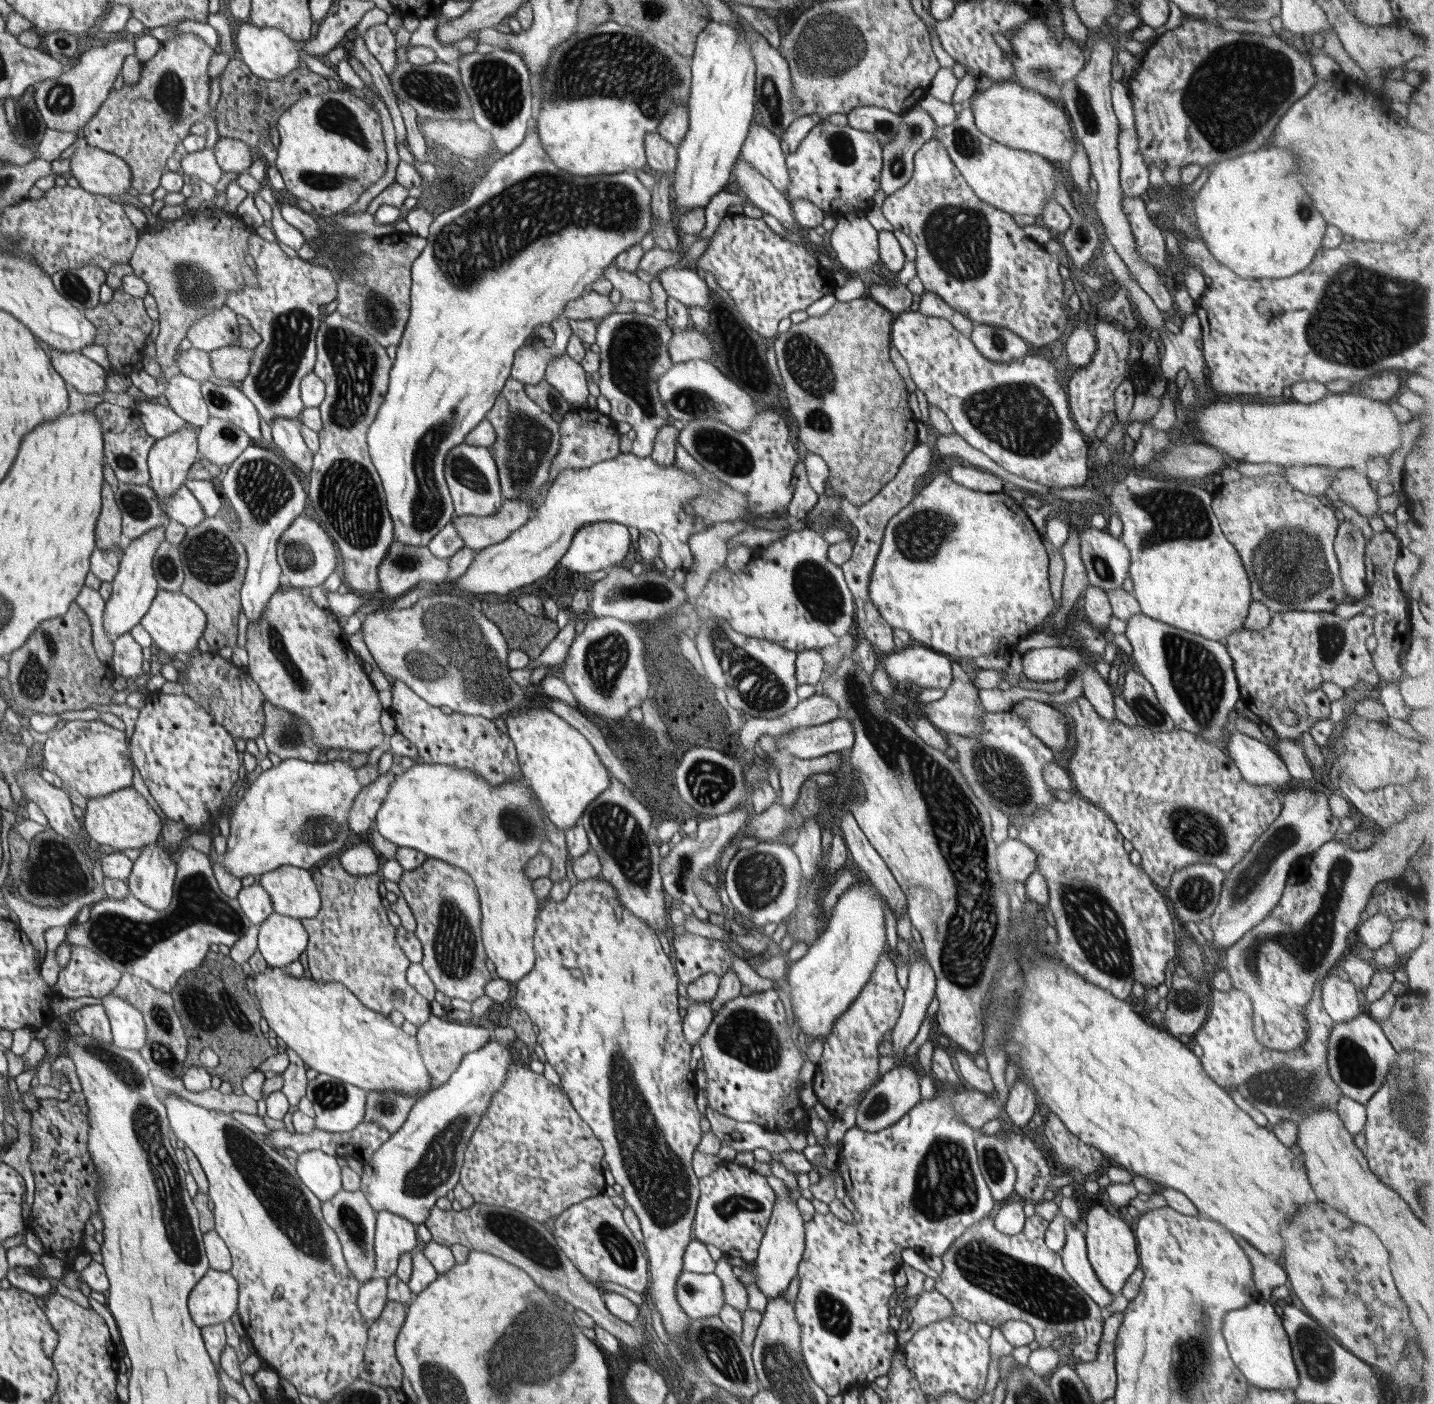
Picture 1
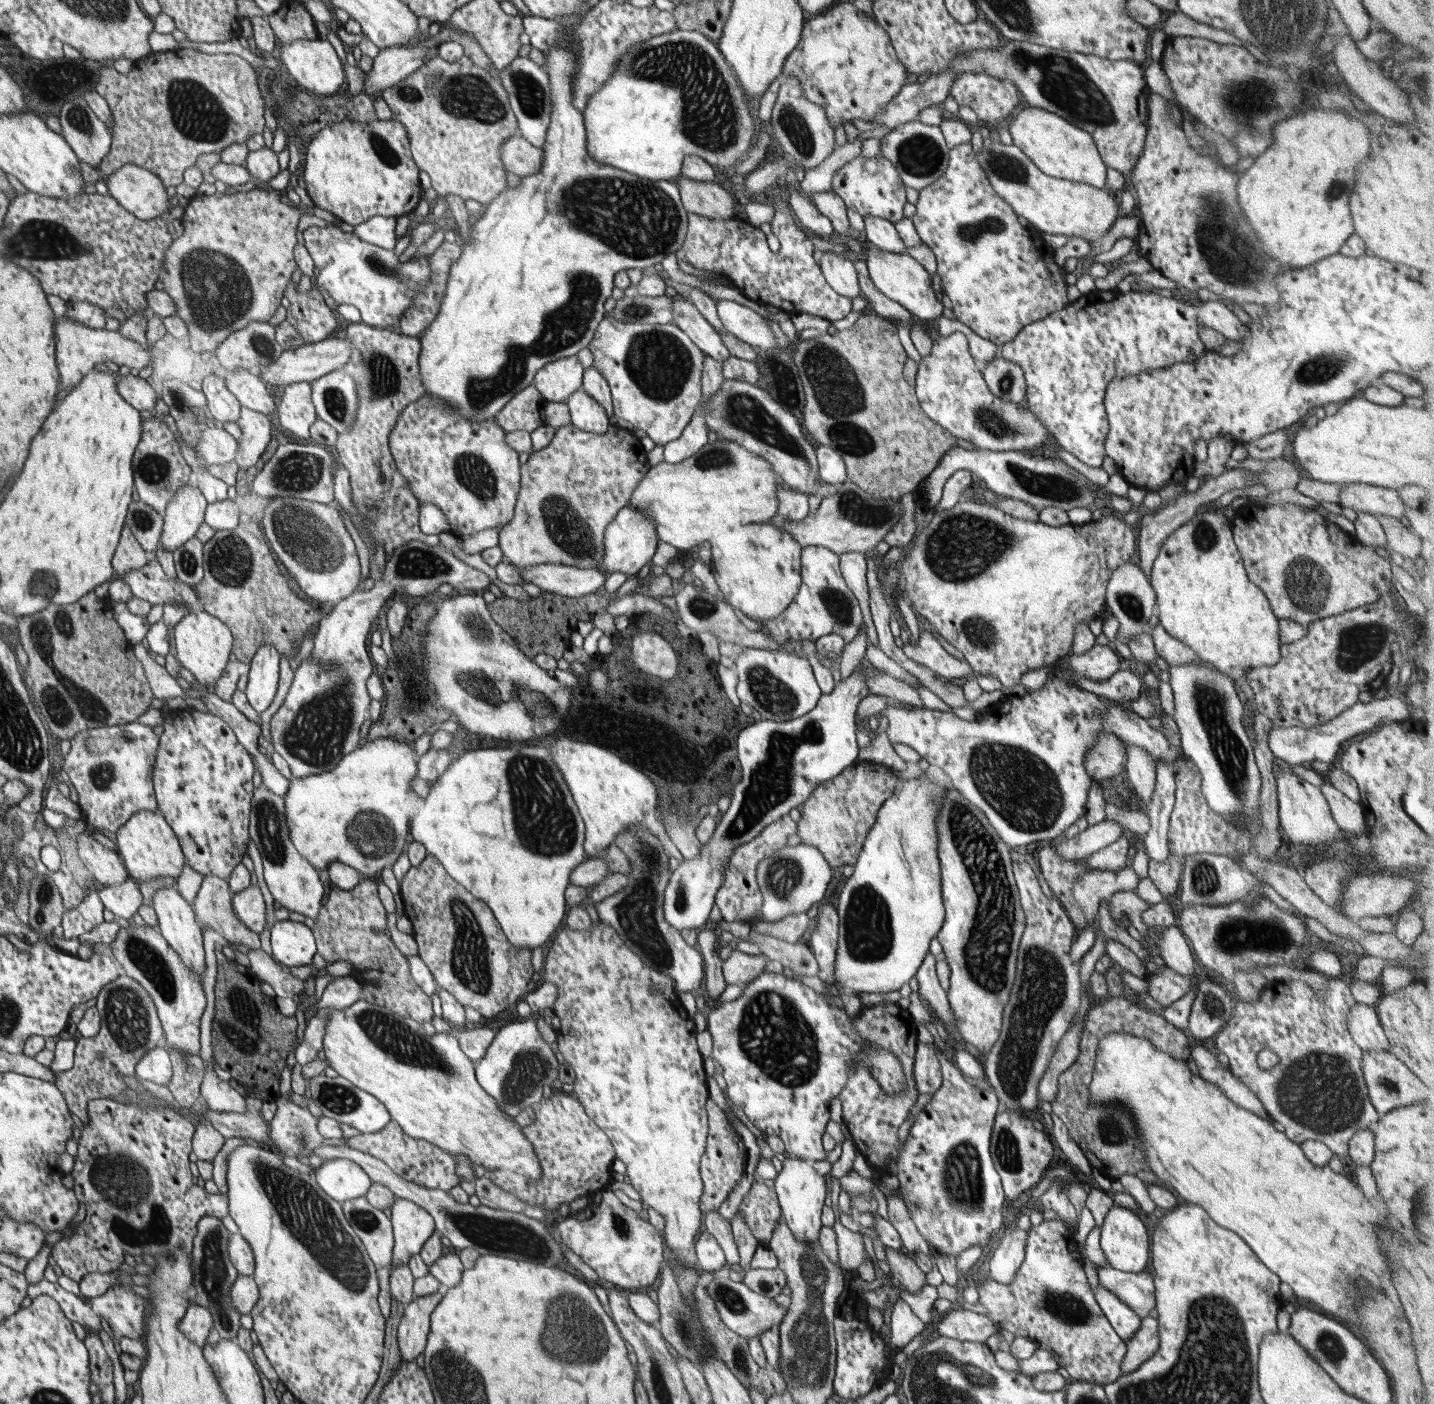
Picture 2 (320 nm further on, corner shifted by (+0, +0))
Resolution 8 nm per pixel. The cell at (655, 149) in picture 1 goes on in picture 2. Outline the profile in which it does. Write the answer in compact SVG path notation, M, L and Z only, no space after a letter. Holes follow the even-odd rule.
M678 176L676 182L684 208L706 218L728 220L738 216L737 201L726 189L713 182L699 182Z

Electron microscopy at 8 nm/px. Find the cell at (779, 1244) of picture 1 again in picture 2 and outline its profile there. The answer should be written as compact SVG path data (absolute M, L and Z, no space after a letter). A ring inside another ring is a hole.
M790 1156L782 1158L782 1170L773 1179L775 1193L782 1212L781 1218L794 1233L794 1238L798 1242L808 1242L814 1244L819 1240L822 1228L821 1216L822 1208L829 1195L829 1183L827 1176L824 1176L814 1169L813 1162L807 1159L800 1159Z

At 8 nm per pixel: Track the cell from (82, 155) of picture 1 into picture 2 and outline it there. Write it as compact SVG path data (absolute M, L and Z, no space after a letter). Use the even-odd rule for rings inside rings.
M128 163L103 179L108 194L140 219L159 219L170 212L170 196L164 183L145 167Z

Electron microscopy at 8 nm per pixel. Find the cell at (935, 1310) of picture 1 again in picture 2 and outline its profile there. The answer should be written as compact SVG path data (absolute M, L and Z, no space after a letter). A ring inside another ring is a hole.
M959 1305L942 1315L941 1320L940 1323L937 1321L937 1324L938 1332L942 1337L981 1344L986 1344L987 1340L997 1334L1000 1329L986 1315L965 1310Z

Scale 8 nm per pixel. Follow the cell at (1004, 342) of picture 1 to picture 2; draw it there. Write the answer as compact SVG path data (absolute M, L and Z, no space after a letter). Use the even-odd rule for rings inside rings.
M1000 354L986 363L982 372L992 394L1004 402L1025 405L1026 384L1023 370Z

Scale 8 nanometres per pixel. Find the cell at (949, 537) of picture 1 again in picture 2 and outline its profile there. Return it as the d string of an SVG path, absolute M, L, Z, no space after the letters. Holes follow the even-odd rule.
M961 499L952 509L936 514L932 513L916 532L912 541L914 541L914 547L910 548L909 552L905 552L906 555L899 563L901 564L900 568L902 568L901 578L904 580L901 592L911 602L916 616L924 626L929 623L932 624L944 640L960 650L964 656L964 661L970 663L976 674L995 676L1006 688L1020 684L1020 678L1026 672L1036 670L1041 666L1050 668L1051 664L1071 653L1076 627L1083 622L1088 624L1090 620L1100 617L1107 609L1106 587L1112 573L1125 562L1134 561L1136 563L1139 561L1138 542L1136 542L1136 534L1132 530L1132 525L1126 523L1121 515L1112 512L1104 512L1104 515L1097 521L1091 520L1082 526L1068 524L1055 527L1048 526L1042 521L1016 518L987 502Z

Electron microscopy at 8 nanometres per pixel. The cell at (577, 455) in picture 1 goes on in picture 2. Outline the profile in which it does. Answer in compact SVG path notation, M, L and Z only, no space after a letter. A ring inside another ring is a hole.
M568 424L557 429L551 442L543 449L532 451L527 454L525 461L522 463L522 490L517 496L516 512L513 520L510 521L505 528L502 528L498 534L499 547L504 553L504 560L522 568L530 568L531 566L541 564L565 564L566 566L575 566L576 568L594 568L599 569L603 564L603 538L606 526L616 518L616 515L627 506L627 502L631 499L631 494L638 488L639 482L649 469L646 458L646 450L642 447L640 439L626 428L620 425L610 425L606 434L592 434L590 431L580 430L578 427Z

